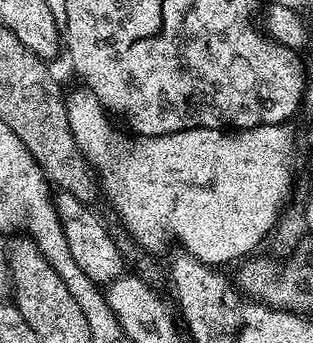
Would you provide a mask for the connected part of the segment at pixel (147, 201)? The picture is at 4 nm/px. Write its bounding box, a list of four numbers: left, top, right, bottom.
[66,86,296,266]

